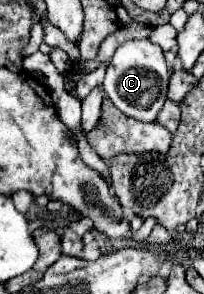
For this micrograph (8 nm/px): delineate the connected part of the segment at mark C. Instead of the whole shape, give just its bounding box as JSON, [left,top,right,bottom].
[103,40,169,122]

